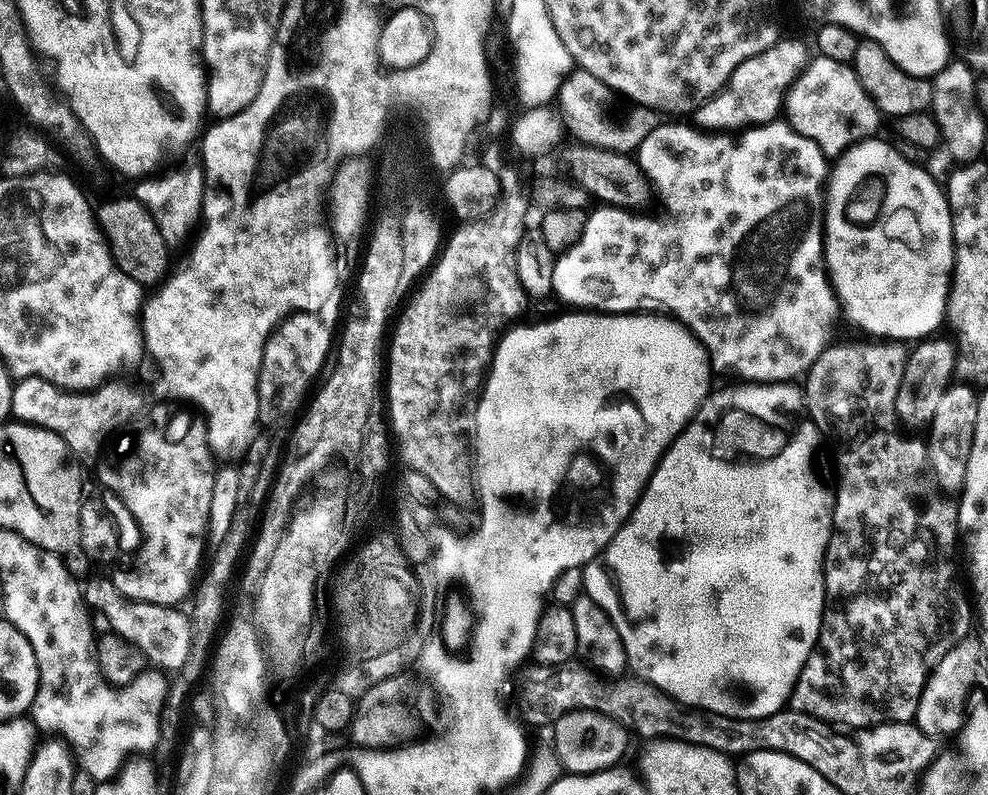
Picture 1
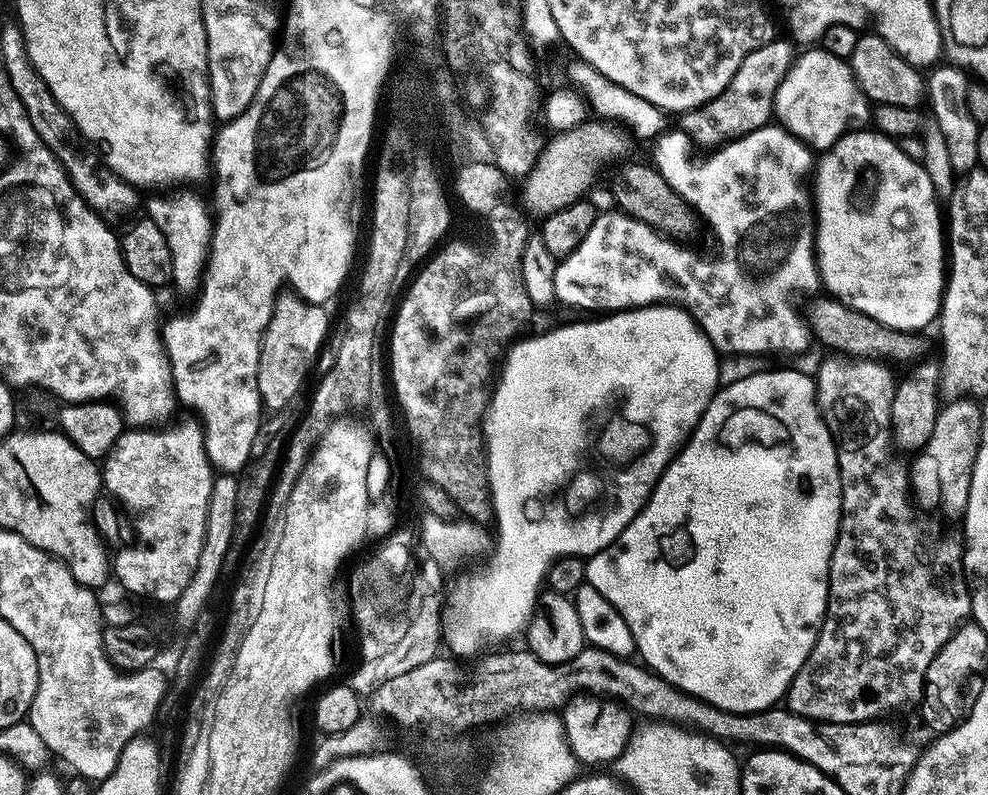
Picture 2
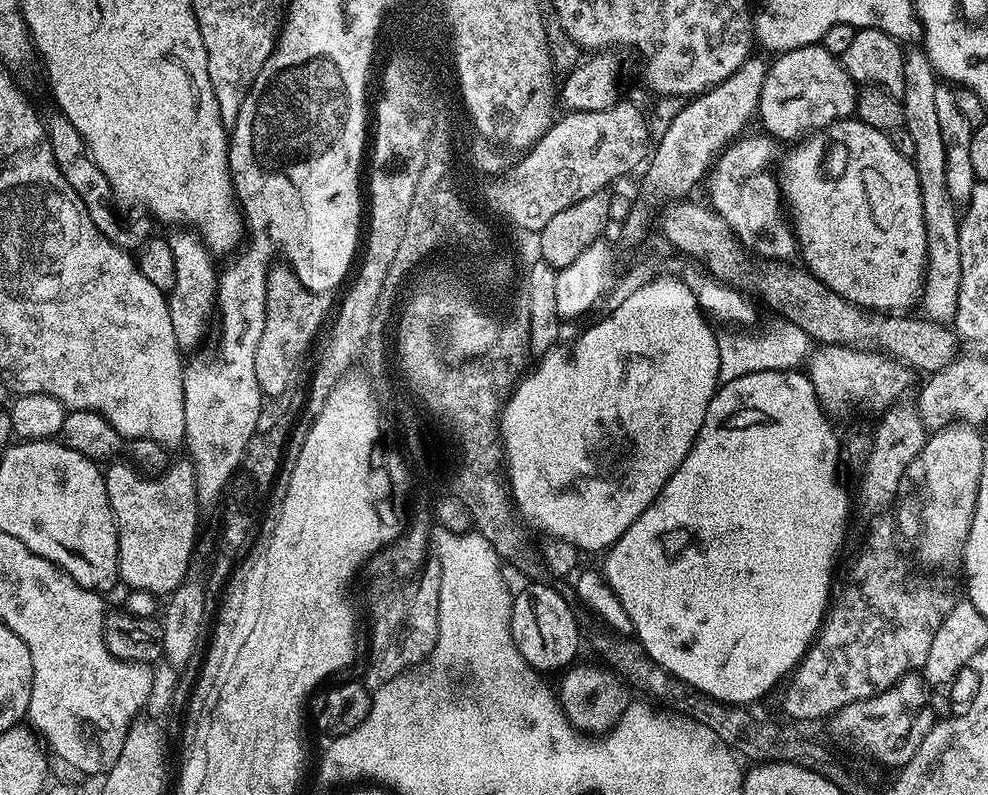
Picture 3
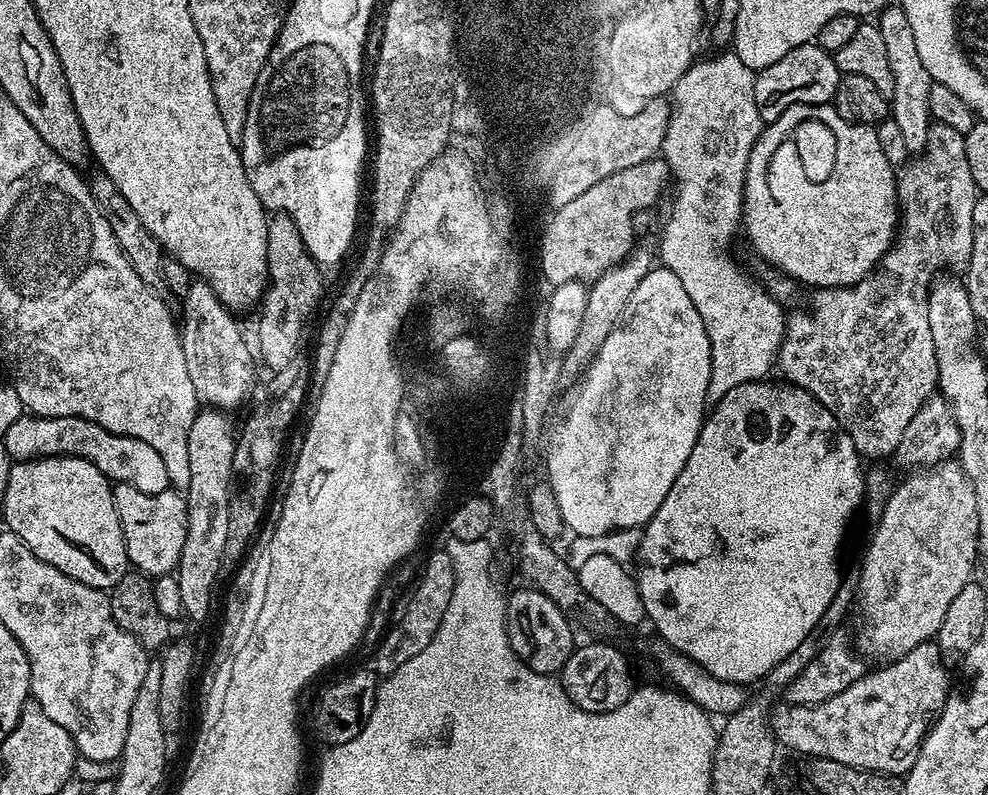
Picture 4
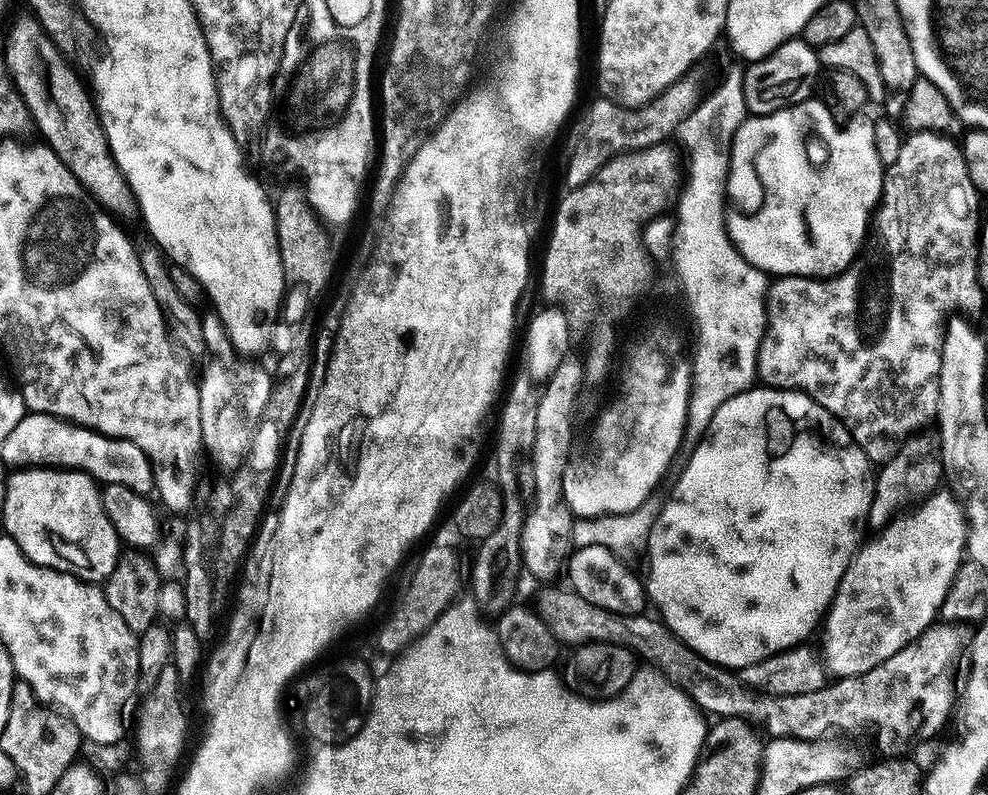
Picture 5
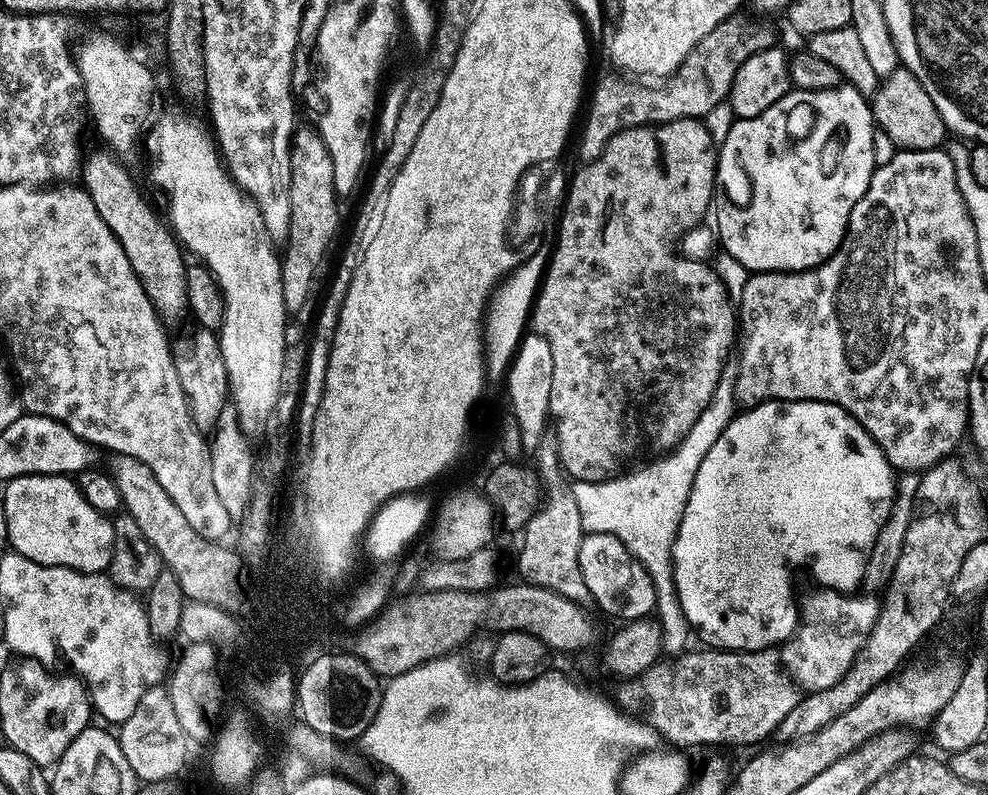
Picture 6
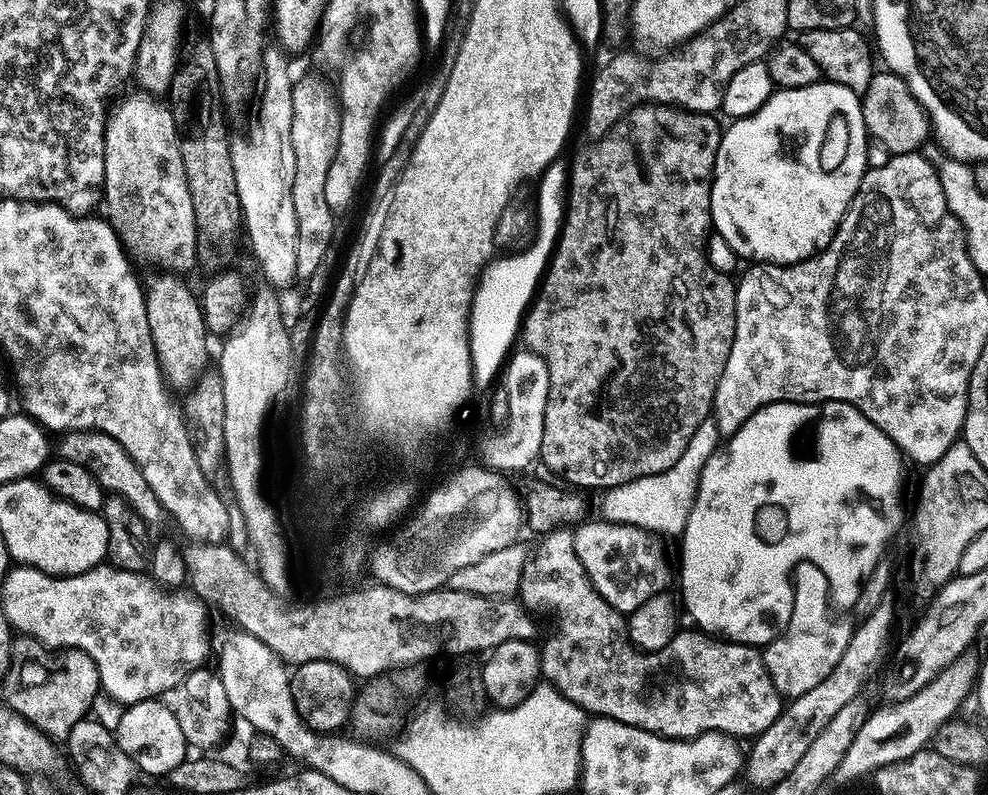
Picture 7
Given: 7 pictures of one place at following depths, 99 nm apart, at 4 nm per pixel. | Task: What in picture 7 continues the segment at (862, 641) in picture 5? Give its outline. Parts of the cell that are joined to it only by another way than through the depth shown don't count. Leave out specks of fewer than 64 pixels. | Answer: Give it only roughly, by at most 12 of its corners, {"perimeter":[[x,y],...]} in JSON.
{"perimeter":[[803,560],[786,631],[763,649],[781,697],[814,690],[852,641]]}

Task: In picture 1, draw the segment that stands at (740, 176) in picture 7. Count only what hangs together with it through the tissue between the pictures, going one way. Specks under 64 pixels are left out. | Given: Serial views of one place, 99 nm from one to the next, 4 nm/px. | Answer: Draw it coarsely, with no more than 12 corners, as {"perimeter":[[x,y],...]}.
{"perimeter":[[881,138],[835,157],[824,267],[869,337],[946,320],[945,189]]}

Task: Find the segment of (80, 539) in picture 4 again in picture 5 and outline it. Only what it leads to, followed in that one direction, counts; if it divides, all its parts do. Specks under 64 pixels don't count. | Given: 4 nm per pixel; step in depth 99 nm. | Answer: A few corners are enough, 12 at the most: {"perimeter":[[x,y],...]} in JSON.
{"perimeter":[[22,468],[3,531],[43,568],[99,585],[122,541],[101,485]]}

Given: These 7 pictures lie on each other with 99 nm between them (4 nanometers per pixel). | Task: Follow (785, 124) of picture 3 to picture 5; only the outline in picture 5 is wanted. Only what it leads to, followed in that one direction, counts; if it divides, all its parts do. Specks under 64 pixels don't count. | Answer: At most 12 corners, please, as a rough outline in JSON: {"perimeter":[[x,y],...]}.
{"perimeter":[[803,38],[743,69],[747,111],[809,99],[822,65]]}

